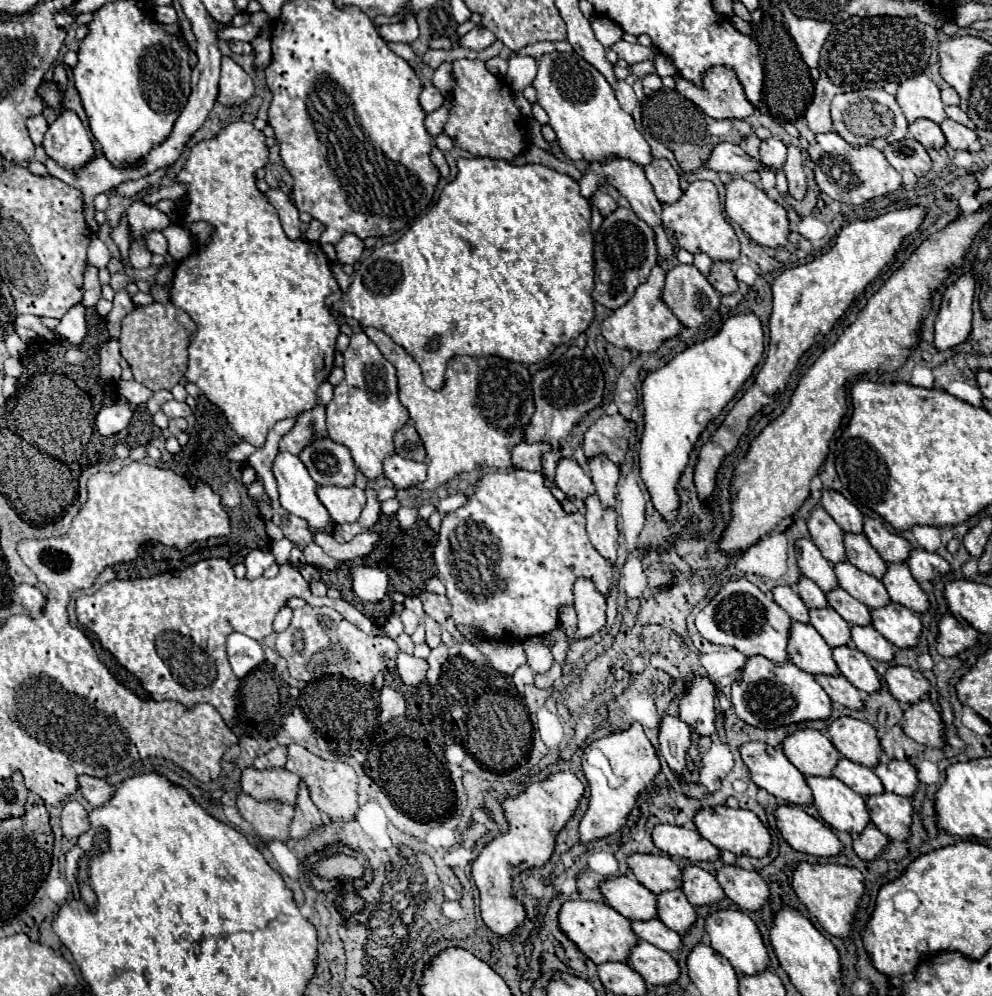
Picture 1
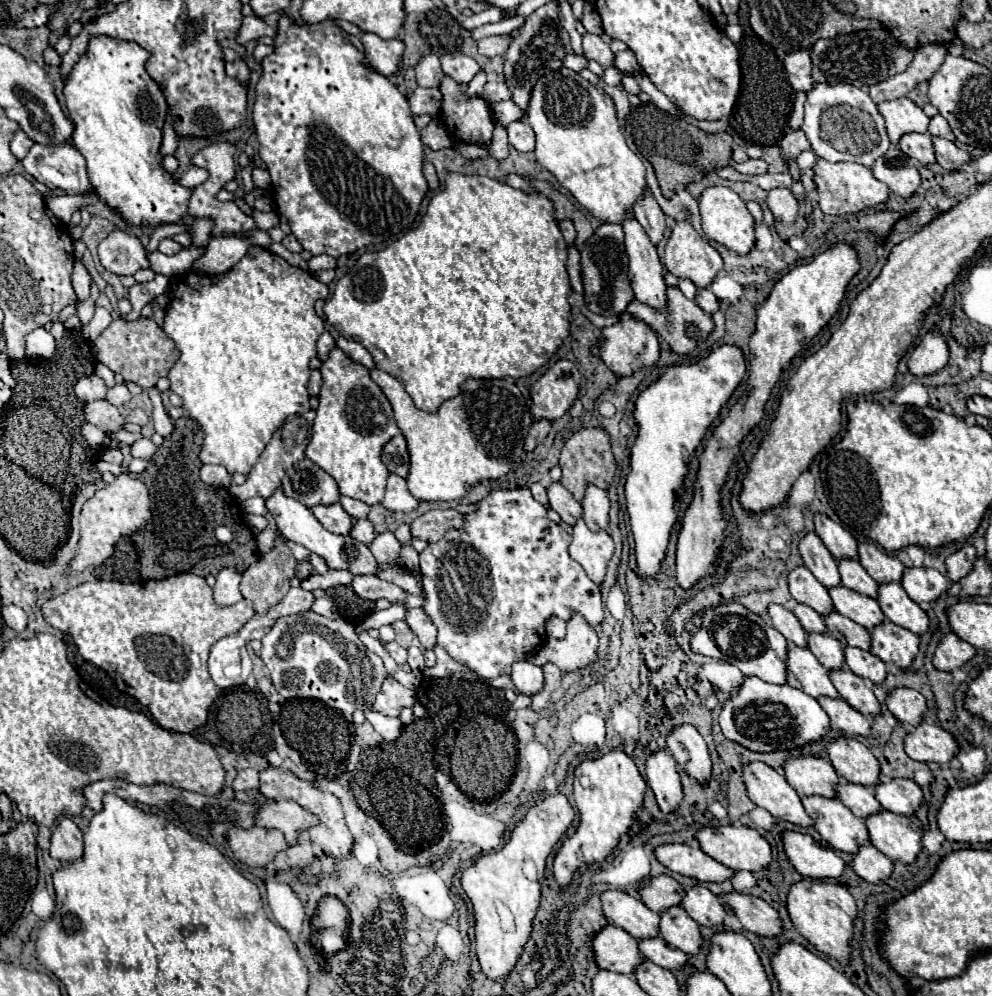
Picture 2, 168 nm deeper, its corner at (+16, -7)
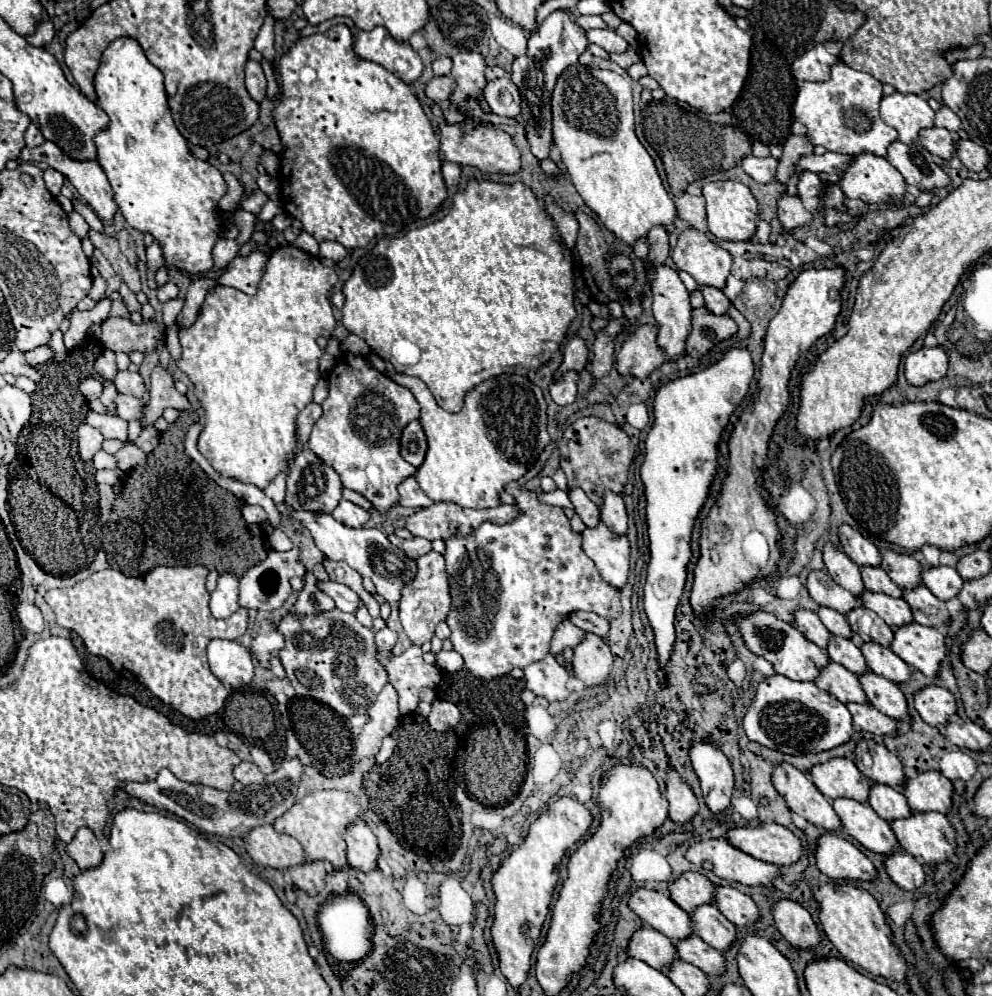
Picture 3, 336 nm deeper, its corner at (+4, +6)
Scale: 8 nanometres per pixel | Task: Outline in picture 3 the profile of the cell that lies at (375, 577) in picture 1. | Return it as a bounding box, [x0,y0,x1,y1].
[400,551,450,645]

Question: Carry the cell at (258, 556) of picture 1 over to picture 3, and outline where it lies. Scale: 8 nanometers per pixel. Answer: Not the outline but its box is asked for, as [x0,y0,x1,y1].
[210,573,240,619]

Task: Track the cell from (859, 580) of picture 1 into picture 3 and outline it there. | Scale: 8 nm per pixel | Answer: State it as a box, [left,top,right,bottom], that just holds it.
[860,589,912,627]

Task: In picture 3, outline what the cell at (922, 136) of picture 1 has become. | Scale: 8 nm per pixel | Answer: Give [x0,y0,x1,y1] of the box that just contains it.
[918,127,954,159]

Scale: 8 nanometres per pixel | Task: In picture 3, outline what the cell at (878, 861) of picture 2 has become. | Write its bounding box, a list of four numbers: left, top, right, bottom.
[884,847,926,891]

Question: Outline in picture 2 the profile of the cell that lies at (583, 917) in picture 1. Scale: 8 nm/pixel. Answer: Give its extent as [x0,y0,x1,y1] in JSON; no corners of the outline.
[592,924,646,974]

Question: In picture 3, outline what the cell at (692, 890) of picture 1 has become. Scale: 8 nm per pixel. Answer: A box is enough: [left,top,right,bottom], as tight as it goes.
[714,887,760,927]

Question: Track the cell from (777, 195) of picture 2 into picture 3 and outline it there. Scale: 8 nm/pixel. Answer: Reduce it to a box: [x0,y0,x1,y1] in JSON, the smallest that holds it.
[778,195,812,233]

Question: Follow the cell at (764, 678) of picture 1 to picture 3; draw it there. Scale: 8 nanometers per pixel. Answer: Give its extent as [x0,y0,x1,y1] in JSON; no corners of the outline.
[742,673,854,755]

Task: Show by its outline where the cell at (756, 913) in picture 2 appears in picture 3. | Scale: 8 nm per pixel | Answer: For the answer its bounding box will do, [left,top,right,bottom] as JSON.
[772,899,820,949]

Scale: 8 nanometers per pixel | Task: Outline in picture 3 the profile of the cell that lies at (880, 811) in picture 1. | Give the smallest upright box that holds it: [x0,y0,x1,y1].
[890,813,956,863]

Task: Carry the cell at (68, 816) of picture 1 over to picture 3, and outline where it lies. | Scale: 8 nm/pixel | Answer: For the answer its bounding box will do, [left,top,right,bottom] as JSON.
[66,827,102,871]

